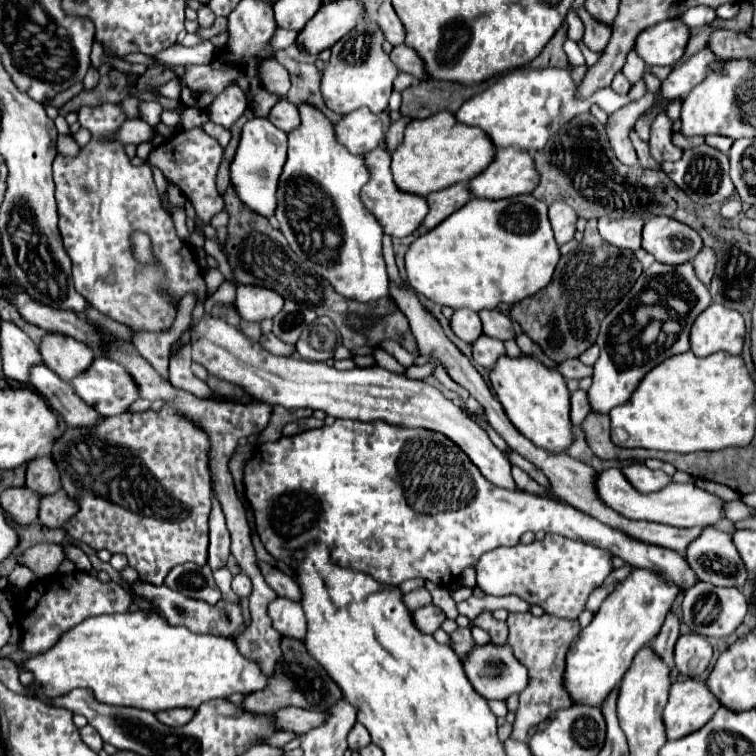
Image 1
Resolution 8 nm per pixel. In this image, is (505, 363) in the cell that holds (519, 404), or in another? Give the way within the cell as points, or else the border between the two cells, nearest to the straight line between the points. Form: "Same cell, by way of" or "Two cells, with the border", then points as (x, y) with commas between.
Same cell, by way of (513, 384)

